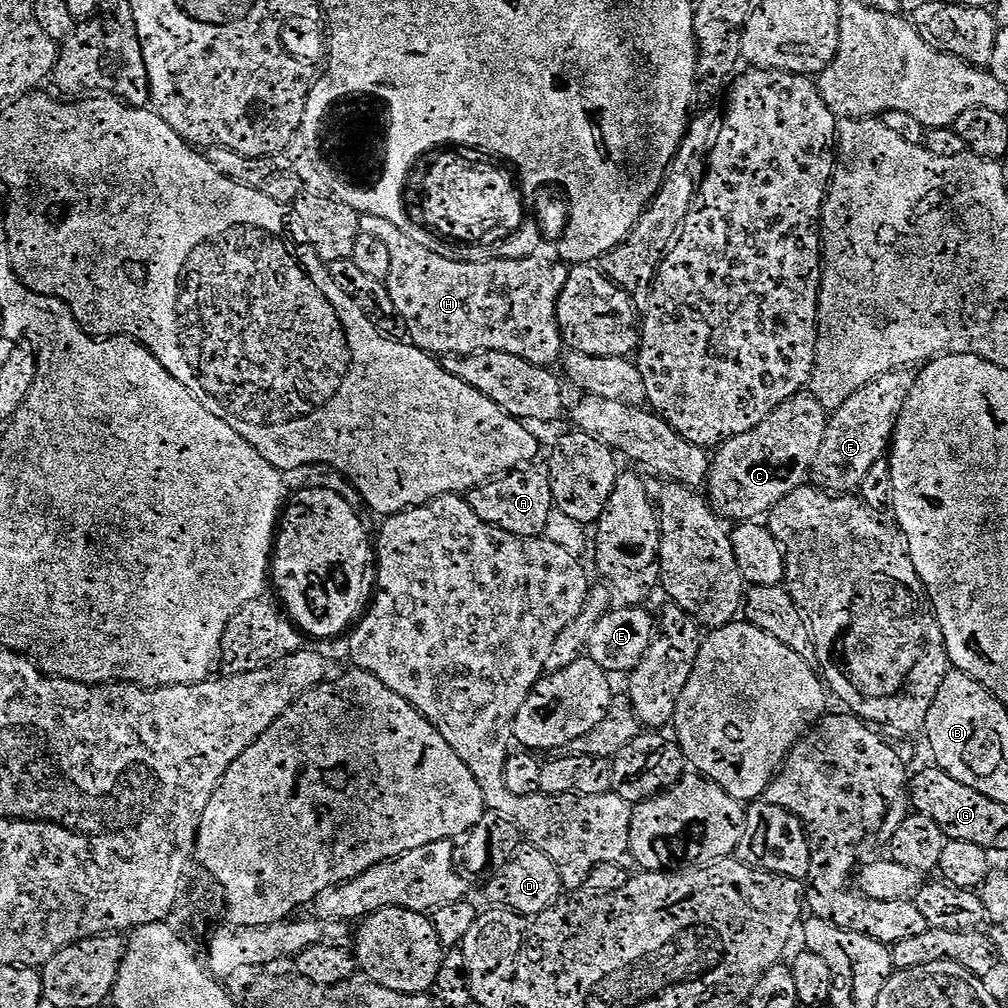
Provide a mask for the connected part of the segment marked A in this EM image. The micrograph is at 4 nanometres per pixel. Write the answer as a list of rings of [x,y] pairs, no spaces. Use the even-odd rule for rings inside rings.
[[[513,470],[503,477],[504,484],[489,482],[483,487],[473,488],[467,493],[468,505],[482,518],[482,522],[493,524],[496,528],[506,530],[515,536],[528,538],[540,538],[544,536],[546,526],[550,522],[550,514],[554,511],[552,502],[552,477],[540,472],[524,472],[525,470]]]

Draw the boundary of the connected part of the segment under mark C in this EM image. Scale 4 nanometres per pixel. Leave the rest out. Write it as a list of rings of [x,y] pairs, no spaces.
[[[811,394],[792,396],[774,414],[770,414],[754,430],[736,440],[727,440],[715,449],[706,481],[707,499],[725,521],[759,521],[767,517],[782,498],[809,483],[816,448],[800,440],[792,444],[811,426],[811,416],[821,415],[820,401]]]

